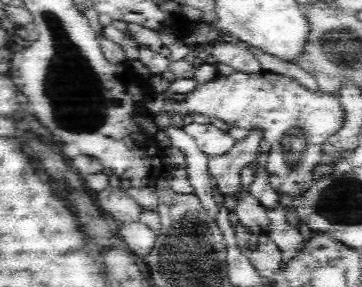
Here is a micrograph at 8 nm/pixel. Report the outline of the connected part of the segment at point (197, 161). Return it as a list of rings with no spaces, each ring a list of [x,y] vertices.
[[[164,126],[162,132],[170,138],[172,146],[182,150],[186,156],[186,170],[188,170],[188,180],[194,188],[194,194],[200,196],[200,204],[204,206],[206,214],[218,224],[220,216],[220,206],[214,200],[214,188],[210,186],[210,168],[208,168],[208,156],[198,148],[198,142],[188,136],[184,130],[176,130],[174,126]]]

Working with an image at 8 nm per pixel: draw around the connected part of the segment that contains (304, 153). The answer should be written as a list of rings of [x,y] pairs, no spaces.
[[[234,72],[234,74],[220,74],[212,82],[196,84],[182,102],[170,102],[168,110],[162,114],[170,116],[172,120],[188,120],[194,122],[196,116],[208,120],[220,120],[230,128],[242,130],[258,130],[262,140],[270,146],[270,158],[266,162],[266,170],[270,174],[272,188],[286,196],[302,194],[312,178],[312,168],[320,164],[322,144],[340,132],[346,124],[344,104],[340,102],[338,92],[324,92],[324,90],[310,90],[294,78],[280,76],[274,72]]]

